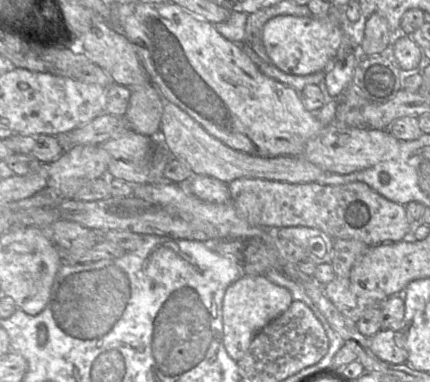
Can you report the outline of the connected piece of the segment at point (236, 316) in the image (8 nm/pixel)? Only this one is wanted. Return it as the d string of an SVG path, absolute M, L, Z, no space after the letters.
M242 275L228 286L223 298L223 344L228 355L239 361L255 335L285 312L292 302L291 292L269 281L265 275Z

